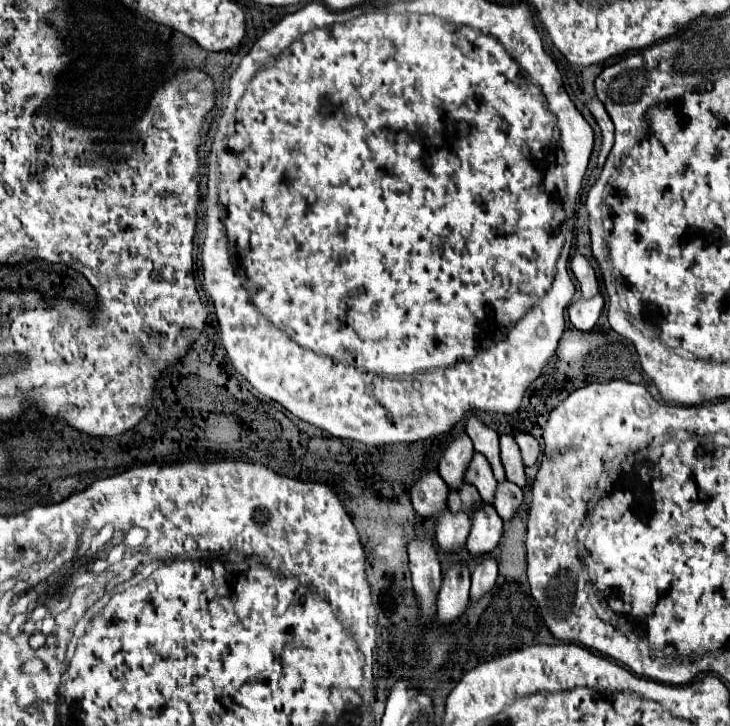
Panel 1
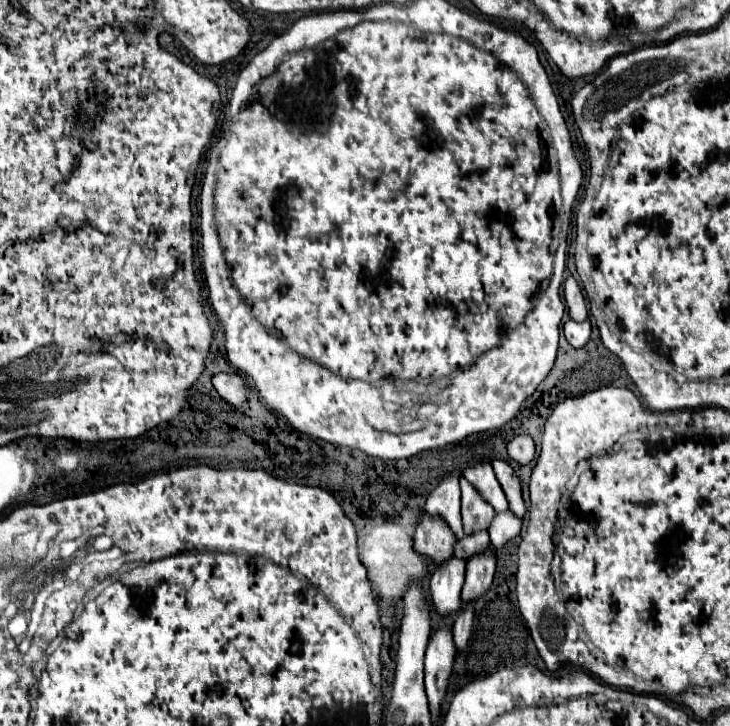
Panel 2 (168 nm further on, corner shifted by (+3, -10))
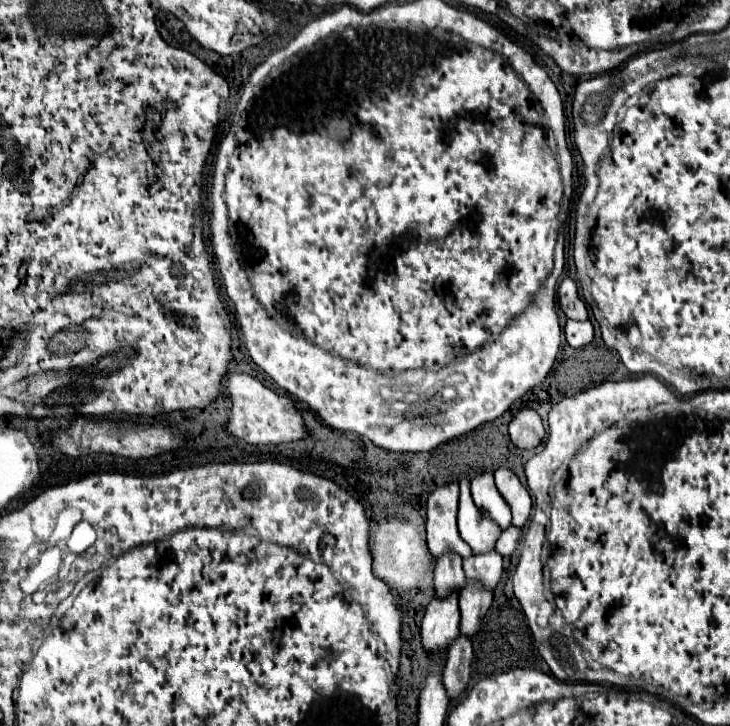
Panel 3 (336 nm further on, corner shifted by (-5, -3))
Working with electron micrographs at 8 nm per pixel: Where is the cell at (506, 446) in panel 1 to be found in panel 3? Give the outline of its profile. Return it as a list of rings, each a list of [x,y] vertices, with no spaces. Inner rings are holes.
[[[509,468],[495,470],[495,484],[497,484],[497,490],[501,492],[501,496],[511,506],[513,524],[523,526],[529,520],[531,504],[533,504],[527,488],[519,482],[517,474],[513,470],[509,470]]]

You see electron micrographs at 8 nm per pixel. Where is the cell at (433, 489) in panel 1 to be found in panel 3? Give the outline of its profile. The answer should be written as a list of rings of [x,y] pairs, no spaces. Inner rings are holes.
[[[447,552],[439,556],[435,562],[435,592],[445,596],[455,588],[465,586],[465,572],[461,566],[461,558],[455,552]]]

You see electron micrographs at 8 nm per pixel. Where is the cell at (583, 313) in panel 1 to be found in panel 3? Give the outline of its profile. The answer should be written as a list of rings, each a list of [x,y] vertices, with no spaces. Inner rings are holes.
[[[567,320],[565,324],[565,340],[573,348],[581,348],[593,342],[593,324],[589,320]]]

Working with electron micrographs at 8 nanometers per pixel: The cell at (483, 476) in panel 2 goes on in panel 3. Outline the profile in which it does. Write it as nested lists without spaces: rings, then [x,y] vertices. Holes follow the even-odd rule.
[[[483,472],[471,480],[471,496],[475,504],[485,510],[501,528],[507,528],[511,524],[509,504],[501,500],[501,494],[493,484],[493,472]]]

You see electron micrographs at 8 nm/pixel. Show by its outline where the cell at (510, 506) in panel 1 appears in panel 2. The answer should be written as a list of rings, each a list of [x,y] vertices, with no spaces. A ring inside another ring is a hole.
[[[505,511],[501,515],[495,515],[489,535],[495,549],[501,549],[505,543],[509,543],[513,537],[517,537],[521,531],[521,519],[517,519],[511,511]]]

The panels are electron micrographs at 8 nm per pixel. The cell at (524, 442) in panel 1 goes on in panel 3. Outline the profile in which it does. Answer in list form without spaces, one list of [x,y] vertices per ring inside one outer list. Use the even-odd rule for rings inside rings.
[[[521,410],[509,424],[511,442],[521,450],[535,450],[545,436],[543,422],[535,410]]]

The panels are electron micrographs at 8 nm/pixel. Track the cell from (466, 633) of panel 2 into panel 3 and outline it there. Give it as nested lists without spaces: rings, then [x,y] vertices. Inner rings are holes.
[[[459,634],[449,646],[445,670],[443,670],[443,684],[451,698],[457,698],[461,690],[467,686],[469,672],[471,672],[471,658],[473,658],[471,638]]]

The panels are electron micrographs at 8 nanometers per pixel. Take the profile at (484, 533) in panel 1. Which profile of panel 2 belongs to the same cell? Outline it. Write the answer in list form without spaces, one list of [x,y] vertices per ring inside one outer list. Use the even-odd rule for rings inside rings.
[[[487,551],[483,555],[475,555],[475,559],[467,561],[465,585],[461,591],[463,603],[475,603],[485,597],[491,587],[495,575],[495,551]]]

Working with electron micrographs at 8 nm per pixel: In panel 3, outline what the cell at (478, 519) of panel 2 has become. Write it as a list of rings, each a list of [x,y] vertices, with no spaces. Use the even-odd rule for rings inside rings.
[[[463,478],[461,482],[461,496],[459,496],[459,534],[461,538],[473,548],[473,554],[489,552],[497,536],[501,534],[501,528],[489,520],[489,516],[481,516],[481,510],[473,504],[471,490],[469,490],[469,478]]]

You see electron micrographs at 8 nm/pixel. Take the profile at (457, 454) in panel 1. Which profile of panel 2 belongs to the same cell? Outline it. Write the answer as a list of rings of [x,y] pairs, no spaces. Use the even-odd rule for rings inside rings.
[[[451,475],[443,479],[437,489],[431,491],[431,495],[425,501],[425,513],[433,517],[445,519],[449,529],[457,539],[463,537],[463,527],[461,527],[461,503],[459,503],[461,491],[459,491],[459,477]]]

